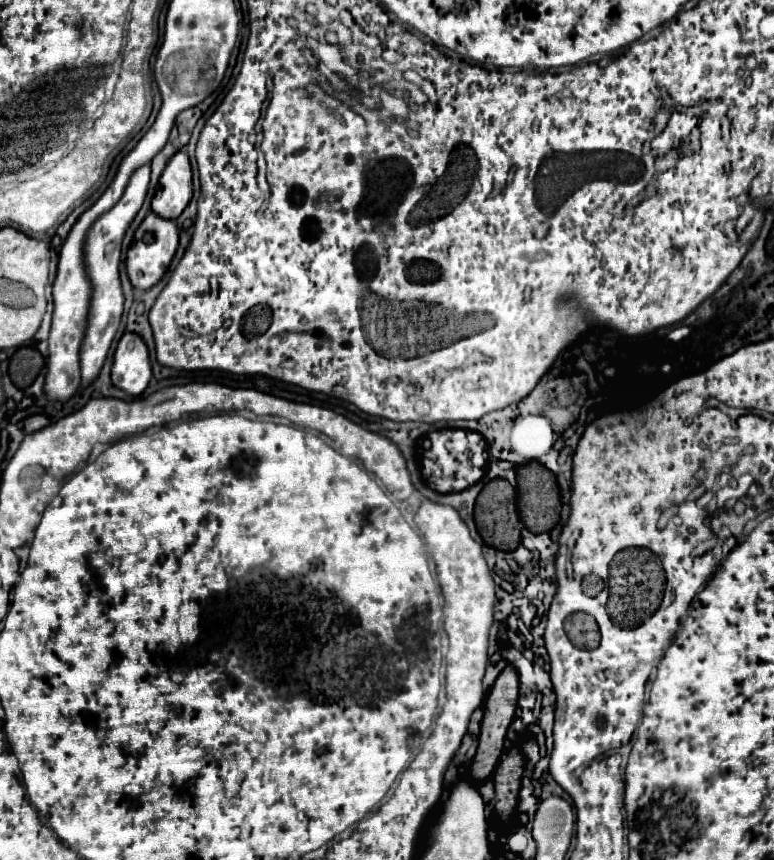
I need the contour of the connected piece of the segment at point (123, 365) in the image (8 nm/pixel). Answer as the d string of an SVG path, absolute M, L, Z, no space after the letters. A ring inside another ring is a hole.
M127 331L121 337L115 351L111 381L115 387L137 397L145 391L149 379L151 379L151 361L147 345L139 335Z

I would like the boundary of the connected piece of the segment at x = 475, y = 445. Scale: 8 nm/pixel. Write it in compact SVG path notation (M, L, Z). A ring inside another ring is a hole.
M439 429L433 431L429 439L433 447L423 453L421 473L431 489L439 493L455 493L483 479L489 463L489 445L479 433L465 431L465 429Z

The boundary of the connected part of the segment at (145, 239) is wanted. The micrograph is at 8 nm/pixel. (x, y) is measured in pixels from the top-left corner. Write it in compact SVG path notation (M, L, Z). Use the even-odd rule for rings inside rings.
M149 213L143 219L143 223L139 225L139 229L135 231L133 245L127 251L127 273L129 273L131 285L137 289L153 287L167 271L167 267L177 251L177 245L179 245L179 229L177 229L175 221L157 217L155 213Z

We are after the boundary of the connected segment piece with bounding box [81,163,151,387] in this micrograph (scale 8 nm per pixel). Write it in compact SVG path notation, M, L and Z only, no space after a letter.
M149 163L135 169L119 203L105 215L101 215L99 221L93 223L93 227L87 235L85 267L87 267L87 275L91 277L91 283L93 283L93 299L91 299L91 309L89 309L89 325L85 331L83 345L81 345L81 379L83 379L81 387L89 385L99 375L99 371L105 363L107 351L111 347L111 341L121 323L121 315L123 315L123 289L121 289L121 279L119 279L121 241L123 241L123 235L125 235L129 223L133 221L133 217L137 215L137 211L141 209L141 205L145 201L145 193L149 187L149 175L151 175Z

